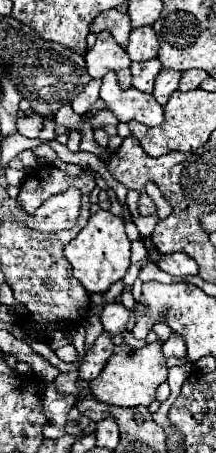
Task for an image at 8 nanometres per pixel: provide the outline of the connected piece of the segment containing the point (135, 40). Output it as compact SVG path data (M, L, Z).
M151 26L131 30L127 54L133 62L145 62L149 58L157 58L157 52L159 52L159 42Z

